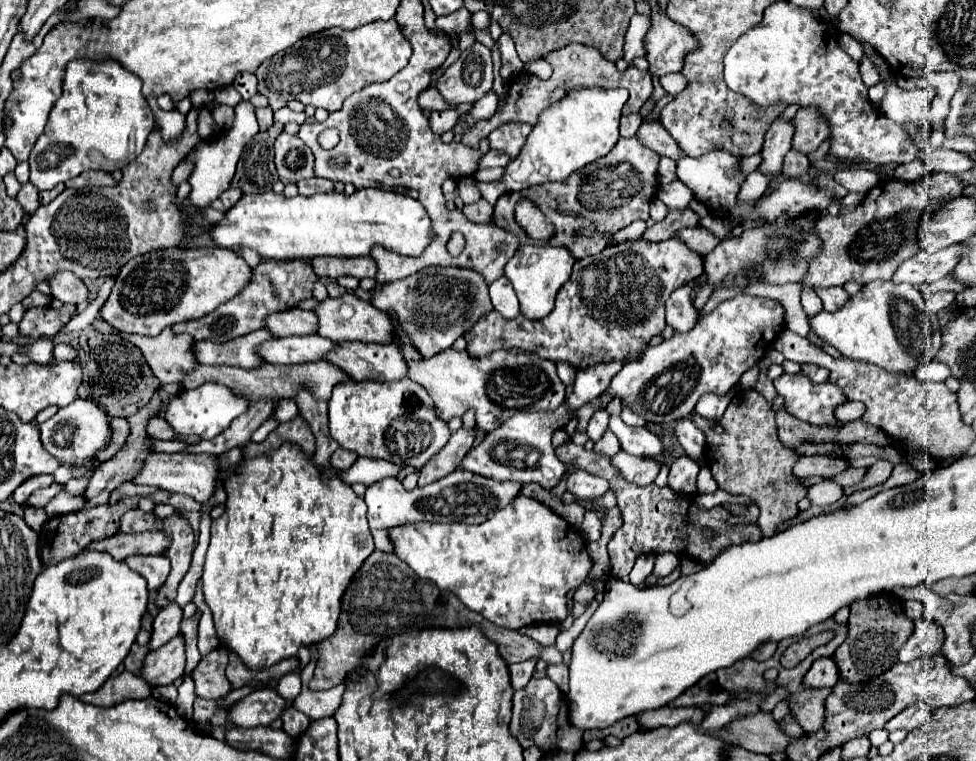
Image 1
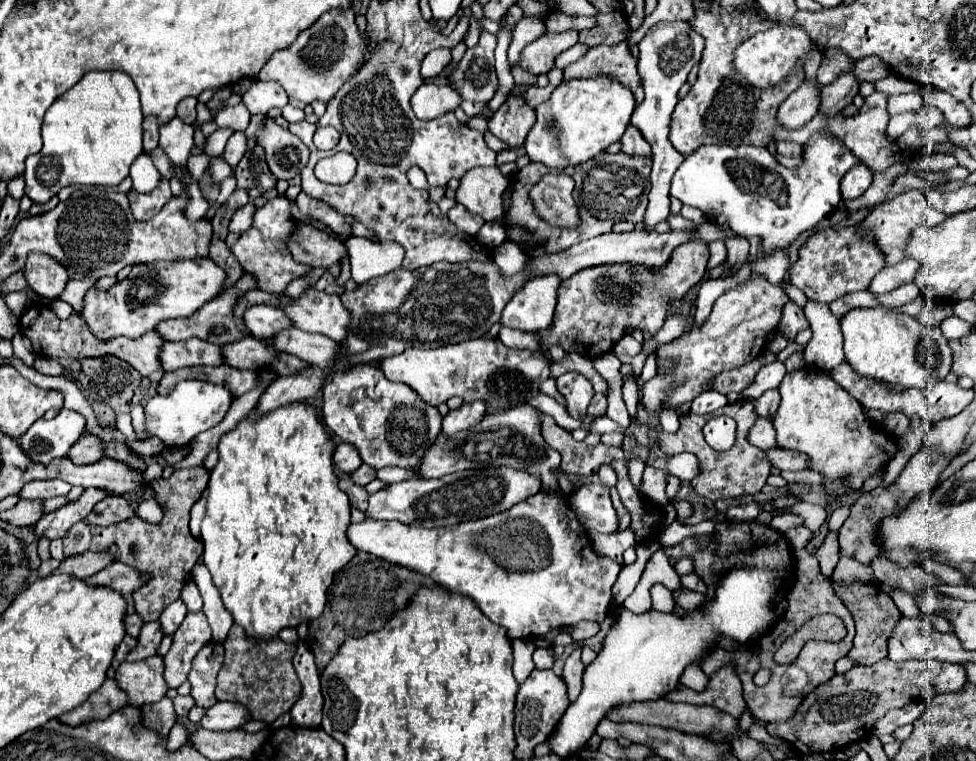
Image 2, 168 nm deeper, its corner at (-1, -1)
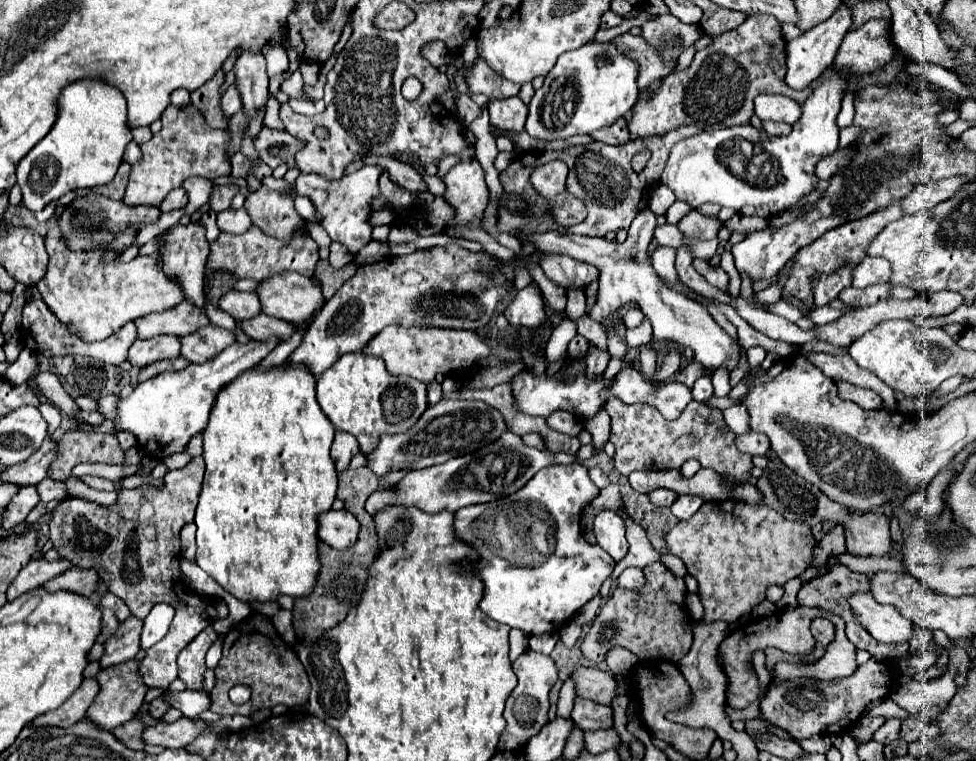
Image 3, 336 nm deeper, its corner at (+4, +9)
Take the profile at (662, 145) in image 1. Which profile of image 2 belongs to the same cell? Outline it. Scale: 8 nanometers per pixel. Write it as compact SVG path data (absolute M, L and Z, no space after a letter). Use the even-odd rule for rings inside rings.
M630 125L626 129L626 133L622 135L622 151L626 151L628 155L652 155L650 151L650 143L646 143L646 139L642 139L642 133Z

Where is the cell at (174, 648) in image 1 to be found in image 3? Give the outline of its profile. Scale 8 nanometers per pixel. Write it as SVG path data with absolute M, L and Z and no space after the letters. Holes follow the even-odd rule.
M125 661L121 665L113 665L113 667L107 667L103 671L99 671L95 675L95 679L99 681L99 693L93 701L93 705L89 707L87 711L87 719L97 725L99 729L105 729L105 731L113 731L115 727L127 723L129 719L135 717L137 709L143 705L143 697L145 697L145 683L141 681L139 673L137 673L137 661Z

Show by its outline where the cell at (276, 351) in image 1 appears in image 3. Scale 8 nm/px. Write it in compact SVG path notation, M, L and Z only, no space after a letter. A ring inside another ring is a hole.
M207 325L205 329L197 329L197 333L181 337L181 357L185 357L189 363L205 363L233 343L235 335L231 331Z

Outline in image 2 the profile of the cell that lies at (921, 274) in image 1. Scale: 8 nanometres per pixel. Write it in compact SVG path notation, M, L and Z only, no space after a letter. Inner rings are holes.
M904 259L896 265L884 267L870 283L870 291L874 293L890 293L904 283L912 283L914 275L918 275L918 263L914 259Z

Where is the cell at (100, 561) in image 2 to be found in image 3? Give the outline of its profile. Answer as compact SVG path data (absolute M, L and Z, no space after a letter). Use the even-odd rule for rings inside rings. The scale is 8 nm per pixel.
M61 559L61 561L29 561L19 575L13 579L13 583L7 589L7 601L17 599L19 595L25 595L29 589L37 589L41 587L45 581L49 581L51 577L63 573L65 569L73 567L69 561Z

